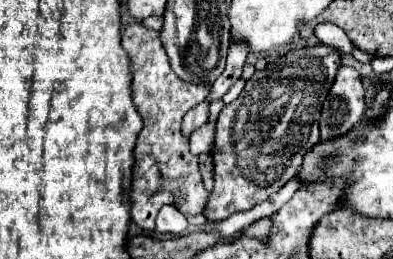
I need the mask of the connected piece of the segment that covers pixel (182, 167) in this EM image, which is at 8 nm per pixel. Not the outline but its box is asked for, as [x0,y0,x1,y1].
[123,24,211,230]

